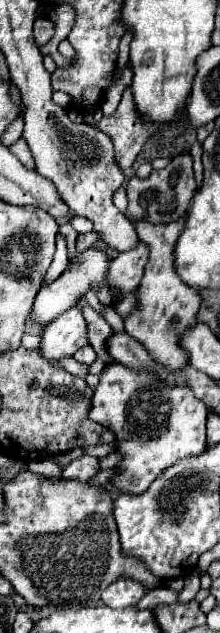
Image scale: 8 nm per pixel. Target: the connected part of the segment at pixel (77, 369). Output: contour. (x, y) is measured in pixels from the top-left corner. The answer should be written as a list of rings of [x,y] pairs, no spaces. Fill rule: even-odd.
[[[73,357],[71,359],[59,359],[59,363],[61,363],[61,367],[65,369],[65,371],[69,371],[71,375],[79,375],[79,377],[87,377],[87,373],[89,373],[89,365],[85,365],[85,363],[77,363]]]

